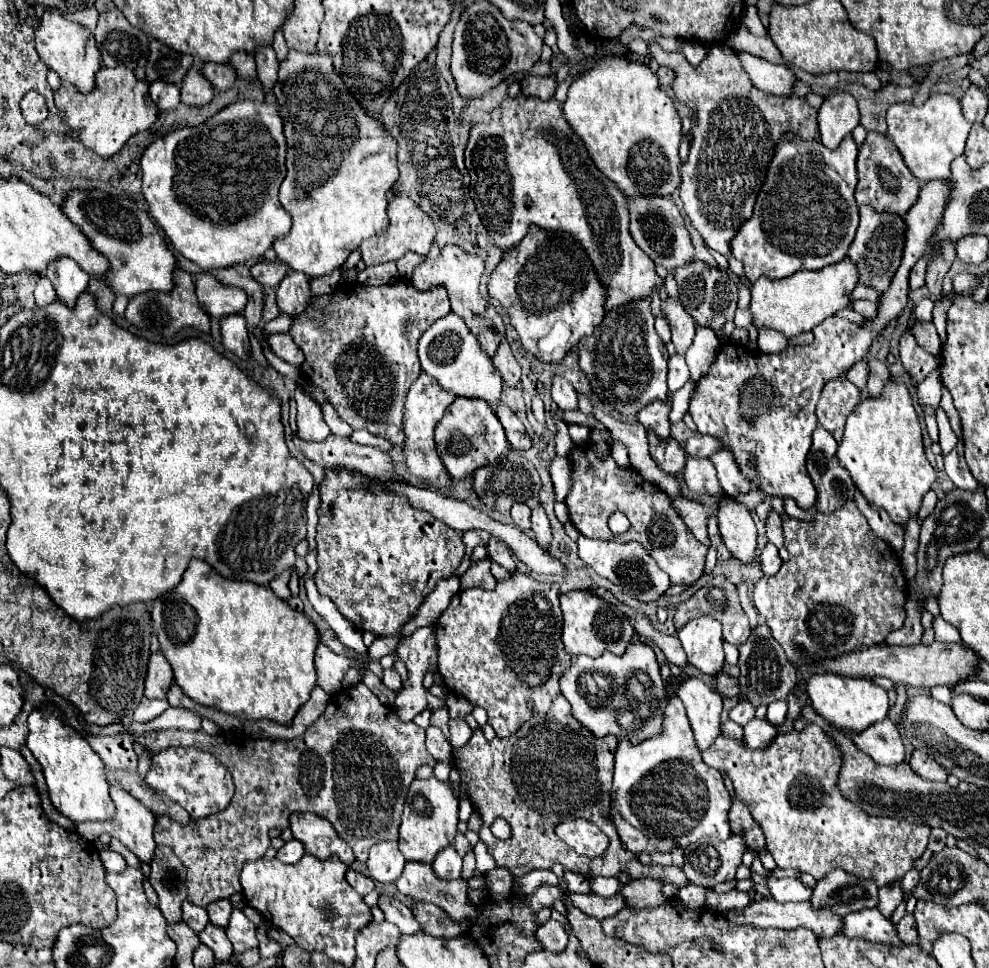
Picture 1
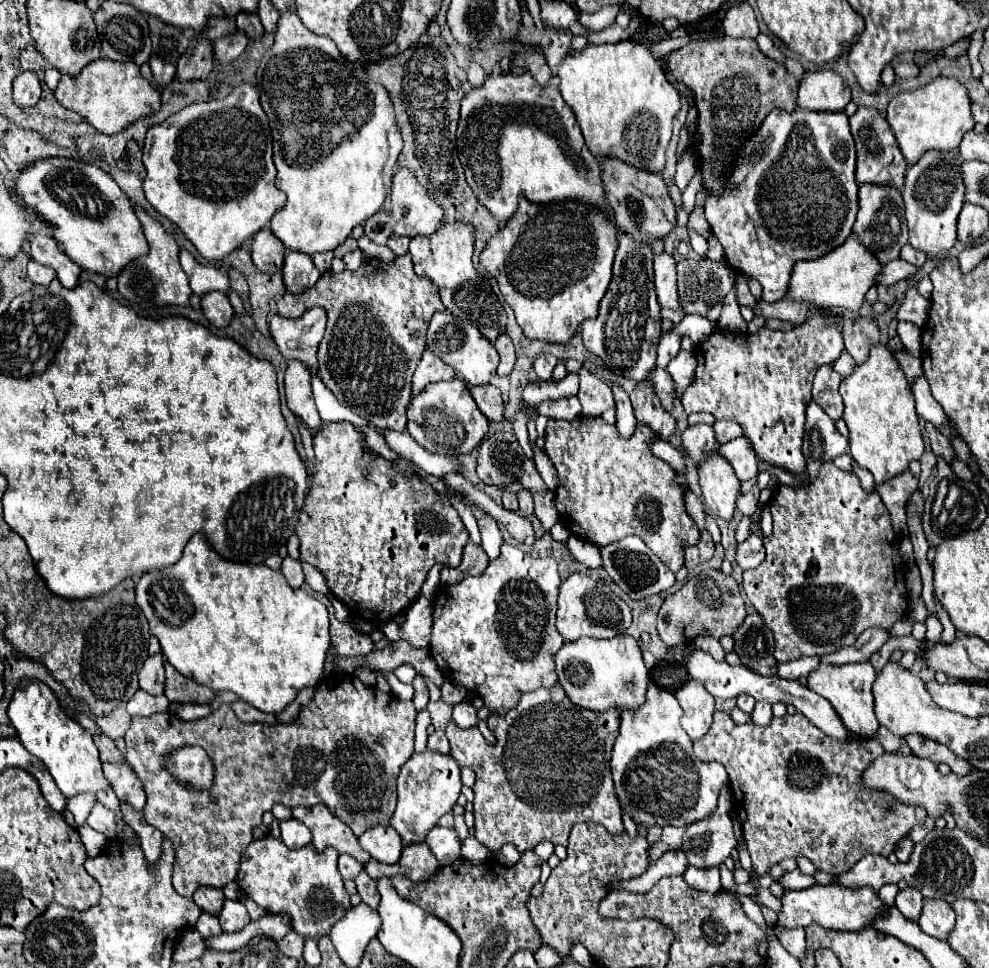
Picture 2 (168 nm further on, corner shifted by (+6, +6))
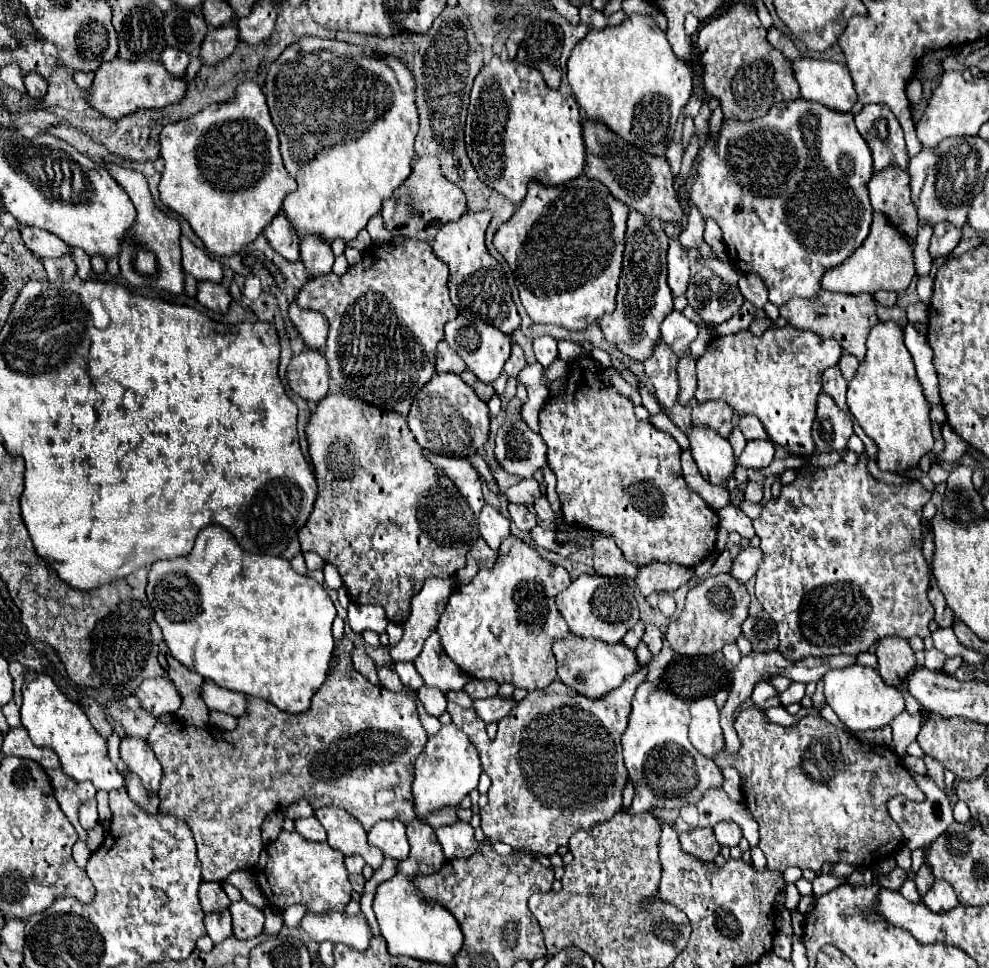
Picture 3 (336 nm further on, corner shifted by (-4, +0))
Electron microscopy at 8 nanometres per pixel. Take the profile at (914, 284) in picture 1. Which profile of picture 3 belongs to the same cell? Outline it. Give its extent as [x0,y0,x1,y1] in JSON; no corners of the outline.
[928,224,962,258]

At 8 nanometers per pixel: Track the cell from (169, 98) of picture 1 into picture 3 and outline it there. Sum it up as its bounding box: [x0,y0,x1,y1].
[162,48,188,76]

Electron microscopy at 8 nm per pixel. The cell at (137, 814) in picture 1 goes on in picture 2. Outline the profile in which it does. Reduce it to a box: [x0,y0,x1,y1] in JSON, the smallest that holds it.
[104,762,146,810]

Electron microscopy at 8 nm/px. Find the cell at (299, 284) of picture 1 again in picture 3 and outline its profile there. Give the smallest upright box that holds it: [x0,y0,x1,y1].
[300,236,334,278]

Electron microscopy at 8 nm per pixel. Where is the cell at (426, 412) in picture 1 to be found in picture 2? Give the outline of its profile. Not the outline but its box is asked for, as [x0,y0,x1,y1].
[412,350,454,394]

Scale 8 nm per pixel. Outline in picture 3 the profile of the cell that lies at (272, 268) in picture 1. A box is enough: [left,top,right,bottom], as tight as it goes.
[264,214,300,262]

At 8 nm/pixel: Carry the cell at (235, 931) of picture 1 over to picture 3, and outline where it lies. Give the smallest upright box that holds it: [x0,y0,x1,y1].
[230,900,264,940]

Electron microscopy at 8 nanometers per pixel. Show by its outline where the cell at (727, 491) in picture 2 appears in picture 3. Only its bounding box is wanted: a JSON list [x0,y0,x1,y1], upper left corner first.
[690,428,736,486]

